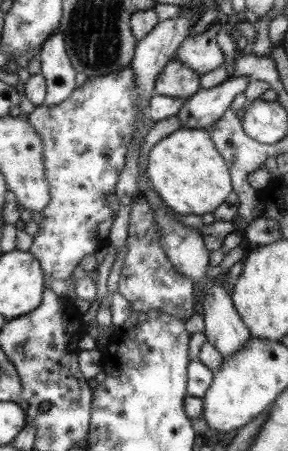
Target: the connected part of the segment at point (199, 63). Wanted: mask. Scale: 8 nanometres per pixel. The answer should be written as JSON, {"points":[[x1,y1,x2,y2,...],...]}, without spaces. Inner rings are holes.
{"points":[[214,22,202,34,187,37,175,54,174,60,185,63,200,76,224,66,225,54,217,45,219,29,219,22]]}

